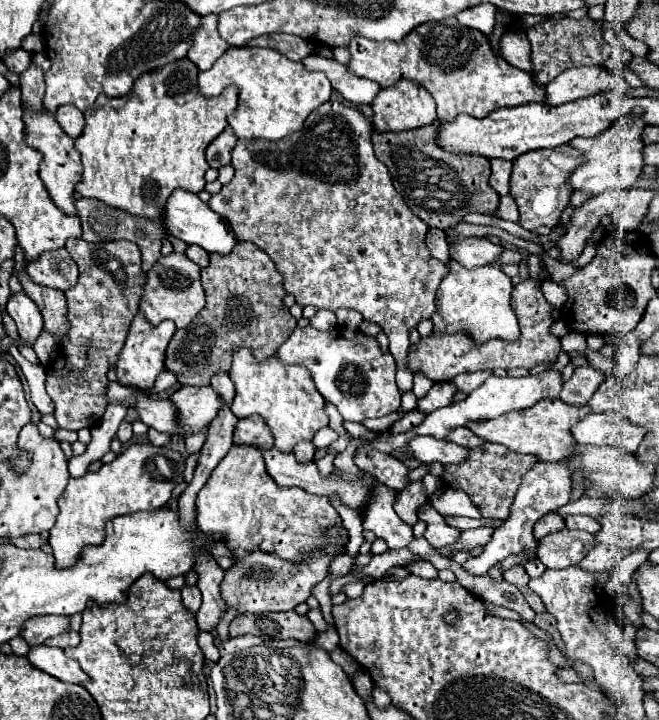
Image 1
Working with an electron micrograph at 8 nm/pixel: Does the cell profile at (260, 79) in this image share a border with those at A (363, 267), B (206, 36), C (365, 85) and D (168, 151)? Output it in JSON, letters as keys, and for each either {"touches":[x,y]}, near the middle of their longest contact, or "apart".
{"A":{"touches":[286,135]},"B":{"touches":[215,60]},"C":{"touches":[319,71]},"D":{"touches":[219,94]}}

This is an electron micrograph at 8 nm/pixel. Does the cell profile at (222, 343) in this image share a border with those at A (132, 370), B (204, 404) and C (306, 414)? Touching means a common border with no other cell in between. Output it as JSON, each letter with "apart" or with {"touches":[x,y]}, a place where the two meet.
{"A":{"touches":[165,350]},"B":{"touches":[195,385]},"C":{"touches":[252,352]}}

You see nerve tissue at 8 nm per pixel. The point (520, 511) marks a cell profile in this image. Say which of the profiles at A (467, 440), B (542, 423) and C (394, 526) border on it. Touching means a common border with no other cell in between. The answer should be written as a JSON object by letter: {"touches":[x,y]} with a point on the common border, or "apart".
{"A":"apart","B":{"touches":[551,461]},"C":"apart"}

